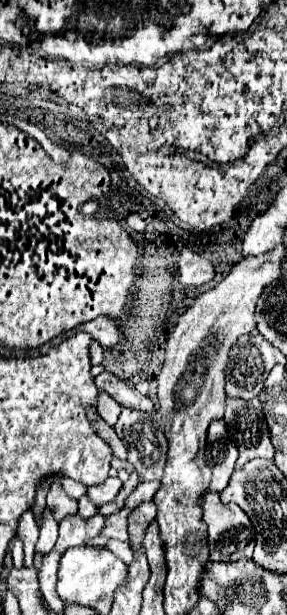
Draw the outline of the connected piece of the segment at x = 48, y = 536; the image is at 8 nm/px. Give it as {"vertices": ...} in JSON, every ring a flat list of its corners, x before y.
{"vertices":[[45,510,43,512,43,526,41,526,41,534,39,534,39,542,37,542,35,550,47,554,47,552,51,552,55,542,57,542,57,522,51,516,51,512]]}

